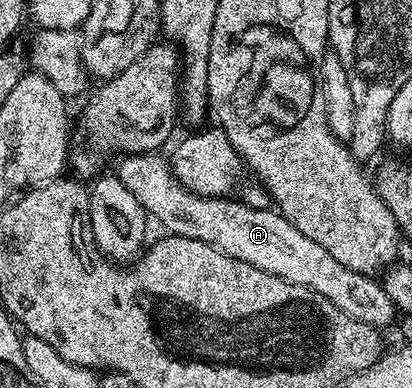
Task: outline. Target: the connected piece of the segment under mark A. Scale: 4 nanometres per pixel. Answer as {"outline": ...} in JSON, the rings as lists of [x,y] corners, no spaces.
{"outline":[[[154,152],[124,156],[120,160],[117,176],[140,201],[146,214],[152,218],[154,216],[168,234],[211,244],[236,260],[247,261],[257,269],[278,275],[293,284],[303,285],[327,297],[335,309],[343,309],[343,313],[347,313],[347,317],[355,317],[355,321],[363,321],[378,329],[386,329],[392,323],[394,326],[393,302],[374,276],[360,275],[357,271],[347,269],[347,265],[339,265],[339,261],[335,261],[335,257],[331,257],[323,245],[304,236],[272,208],[251,207],[231,197],[211,198],[187,190],[174,177],[168,160],[162,157],[162,154]]]}

